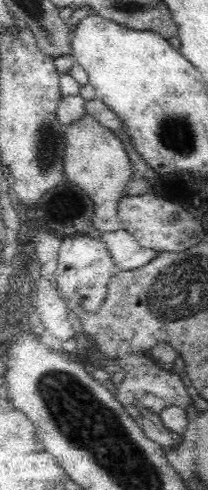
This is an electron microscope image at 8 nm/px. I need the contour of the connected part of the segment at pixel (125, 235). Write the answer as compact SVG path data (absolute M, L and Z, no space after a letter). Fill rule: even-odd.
M123 228L101 233L99 240L106 243L116 269L120 271L140 268L157 255L155 250L141 247L138 241Z

